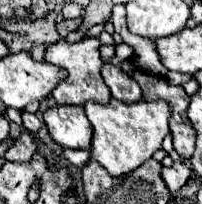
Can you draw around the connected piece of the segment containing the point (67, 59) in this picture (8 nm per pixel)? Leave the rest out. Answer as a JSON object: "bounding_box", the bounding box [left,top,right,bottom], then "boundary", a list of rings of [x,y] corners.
{"bounding_box":[44,38,110,106],"boundary":[[[84,38],[76,44],[68,44],[64,40],[56,42],[56,44],[50,44],[46,48],[46,56],[44,60],[50,62],[50,64],[56,64],[56,66],[62,66],[68,70],[68,78],[62,80],[52,96],[56,100],[56,104],[76,104],[76,106],[82,106],[86,102],[98,102],[98,104],[108,104],[110,102],[110,90],[108,86],[104,84],[102,80],[102,74],[100,74],[100,66],[102,66],[102,58],[100,58],[100,42],[98,38]]]}

